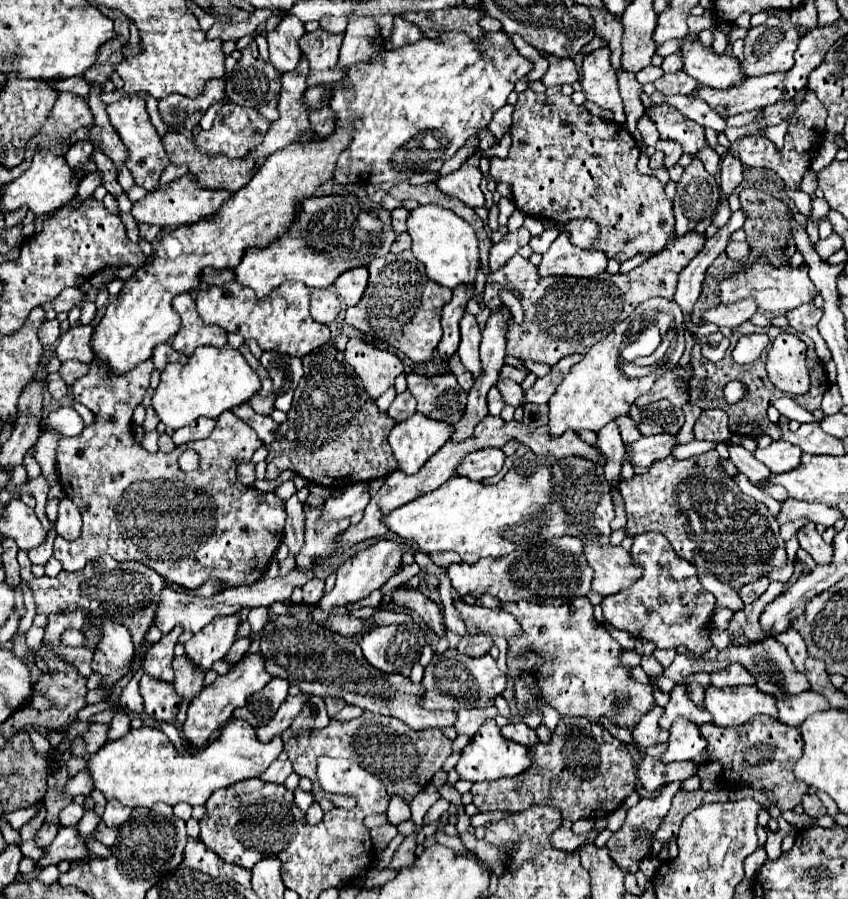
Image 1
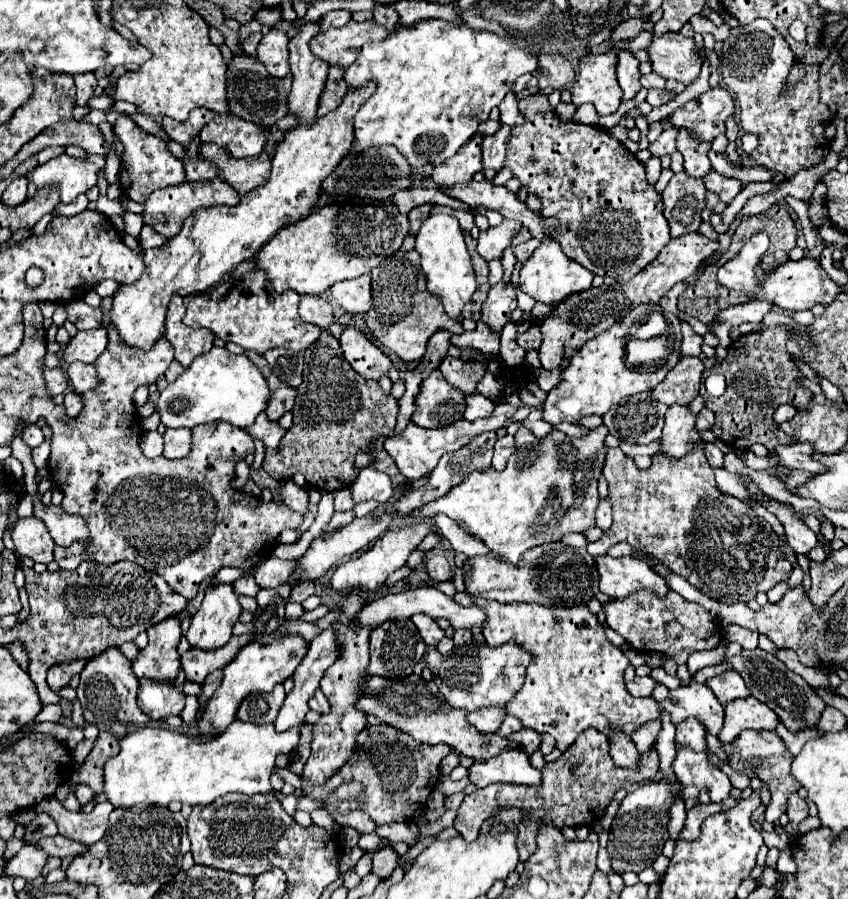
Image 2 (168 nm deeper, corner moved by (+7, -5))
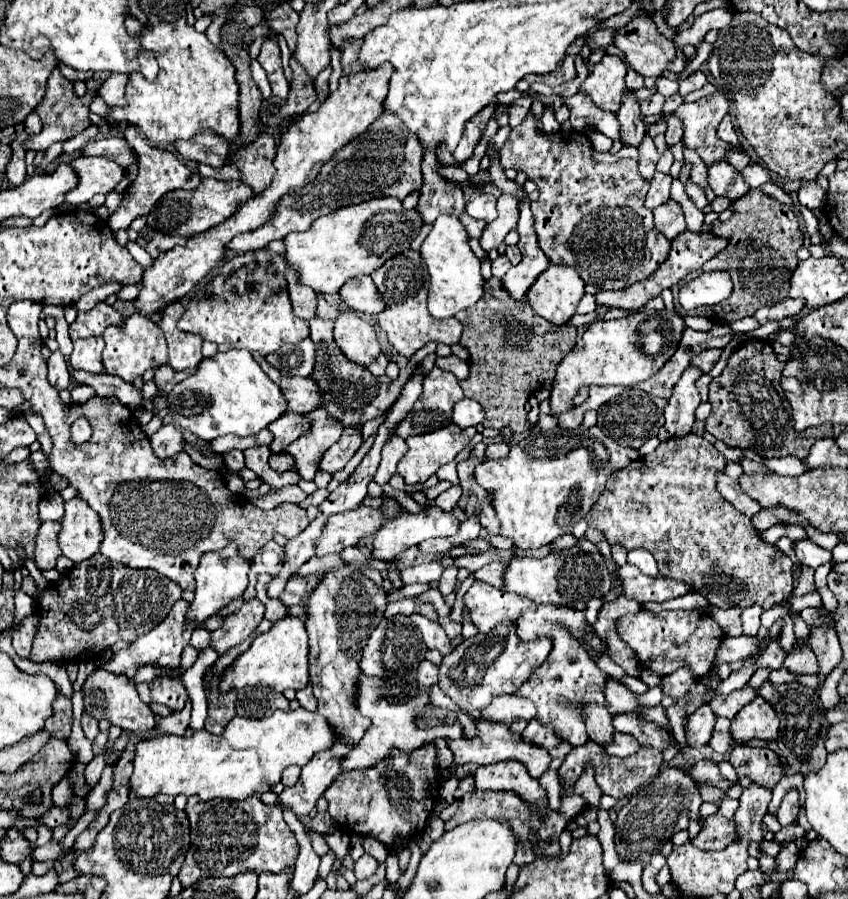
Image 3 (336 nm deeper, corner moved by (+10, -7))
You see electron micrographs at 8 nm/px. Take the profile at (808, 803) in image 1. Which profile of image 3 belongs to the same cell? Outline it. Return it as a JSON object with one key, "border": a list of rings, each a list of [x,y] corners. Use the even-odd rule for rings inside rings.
{"border":[[[789,790],[777,810],[777,820],[781,826],[787,826],[787,824],[793,824],[793,820],[797,818],[801,810],[801,802],[799,802],[799,792],[797,790]]]}

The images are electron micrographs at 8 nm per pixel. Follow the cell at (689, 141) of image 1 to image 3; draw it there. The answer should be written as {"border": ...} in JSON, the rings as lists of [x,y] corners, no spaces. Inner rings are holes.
{"border":[[[717,162],[709,168],[709,186],[717,196],[725,196],[729,200],[739,200],[749,192],[741,172],[727,162]]]}

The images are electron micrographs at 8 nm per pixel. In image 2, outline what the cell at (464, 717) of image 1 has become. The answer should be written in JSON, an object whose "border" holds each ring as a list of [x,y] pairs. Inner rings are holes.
{"border":[[[482,708],[478,712],[468,714],[468,722],[478,732],[496,732],[504,720],[506,710],[504,708]]]}

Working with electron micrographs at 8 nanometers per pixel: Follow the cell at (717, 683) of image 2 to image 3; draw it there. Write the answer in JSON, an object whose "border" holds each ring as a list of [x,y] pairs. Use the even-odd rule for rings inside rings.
{"border":[[[747,684],[745,688],[741,690],[735,690],[731,692],[729,696],[715,696],[711,700],[711,706],[713,706],[713,712],[717,716],[723,716],[723,718],[729,718],[733,720],[737,716],[737,710],[741,710],[745,704],[749,704],[751,700],[755,698],[755,692],[751,690],[751,686]]]}

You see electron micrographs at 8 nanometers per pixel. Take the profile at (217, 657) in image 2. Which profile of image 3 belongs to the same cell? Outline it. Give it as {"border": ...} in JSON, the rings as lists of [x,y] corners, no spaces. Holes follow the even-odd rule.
{"border":[[[253,598],[245,602],[237,612],[227,614],[223,624],[215,632],[211,632],[213,648],[225,654],[231,646],[237,646],[241,640],[253,634],[257,624],[263,620],[263,612],[265,612],[265,606],[257,598]]]}

